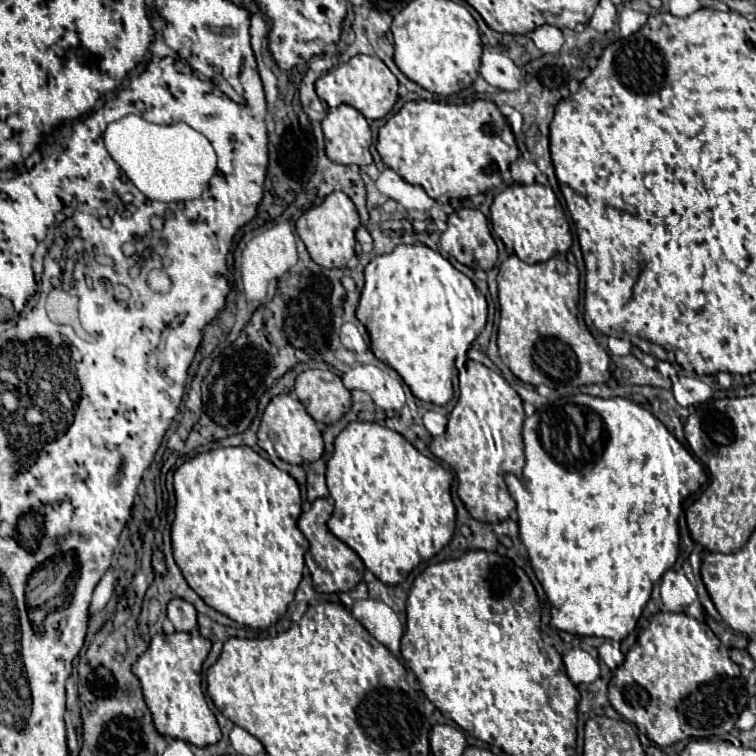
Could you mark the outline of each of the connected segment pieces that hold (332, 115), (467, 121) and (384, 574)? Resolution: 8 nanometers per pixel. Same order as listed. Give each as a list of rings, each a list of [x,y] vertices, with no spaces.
[[[342,104],[328,112],[322,122],[326,138],[326,156],[336,164],[372,164],[370,126],[352,106]]]
[[[438,100],[406,102],[380,128],[376,150],[388,168],[398,172],[406,182],[420,184],[443,204],[498,188],[504,182],[502,174],[520,156],[512,128],[492,100],[459,104]]]
[[[350,422],[336,438],[334,442],[334,454],[332,458],[328,460],[326,464],[326,482],[328,482],[328,490],[330,490],[330,496],[334,498],[334,514],[332,518],[328,520],[328,528],[332,530],[332,534],[336,538],[340,538],[344,544],[348,544],[364,562],[364,566],[380,580],[384,582],[386,586],[396,586],[400,582],[404,582],[404,578],[424,560],[430,560],[434,554],[438,554],[454,536],[454,528],[456,528],[456,508],[454,508],[454,502],[452,502],[452,496],[450,496],[450,484],[452,484],[452,472],[448,468],[444,468],[440,462],[436,460],[430,460],[426,458],[424,454],[420,454],[402,434],[390,430],[390,428],[384,428],[380,424],[374,424],[374,422]]]

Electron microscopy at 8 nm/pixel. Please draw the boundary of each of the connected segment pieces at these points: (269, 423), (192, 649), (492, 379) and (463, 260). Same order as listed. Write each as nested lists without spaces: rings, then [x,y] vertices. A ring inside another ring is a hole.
[[[280,394],[270,400],[262,416],[257,443],[267,452],[271,462],[271,458],[279,458],[290,464],[310,464],[320,460],[324,454],[324,440],[316,422],[310,418],[302,402],[298,402],[298,398],[290,394]],[[262,428],[270,438],[262,438]]]
[[[188,632],[156,634],[150,648],[132,664],[132,672],[140,678],[144,700],[152,712],[156,730],[166,738],[190,742],[192,746],[206,748],[222,738],[214,712],[208,708],[202,690],[202,664],[210,652],[210,642],[202,636]]]
[[[468,358],[464,368],[458,370],[460,393],[452,414],[448,416],[448,426],[442,436],[436,436],[430,444],[430,452],[444,460],[448,466],[454,468],[458,476],[458,496],[472,514],[472,518],[488,524],[498,524],[508,518],[508,514],[516,508],[516,502],[508,494],[505,474],[512,473],[522,479],[522,470],[525,465],[524,442],[522,442],[522,422],[526,418],[522,400],[516,390],[502,378],[502,374],[486,368],[480,362]]]
[[[460,208],[452,212],[440,244],[460,264],[472,270],[490,270],[498,260],[498,248],[490,236],[488,220],[478,208]]]

